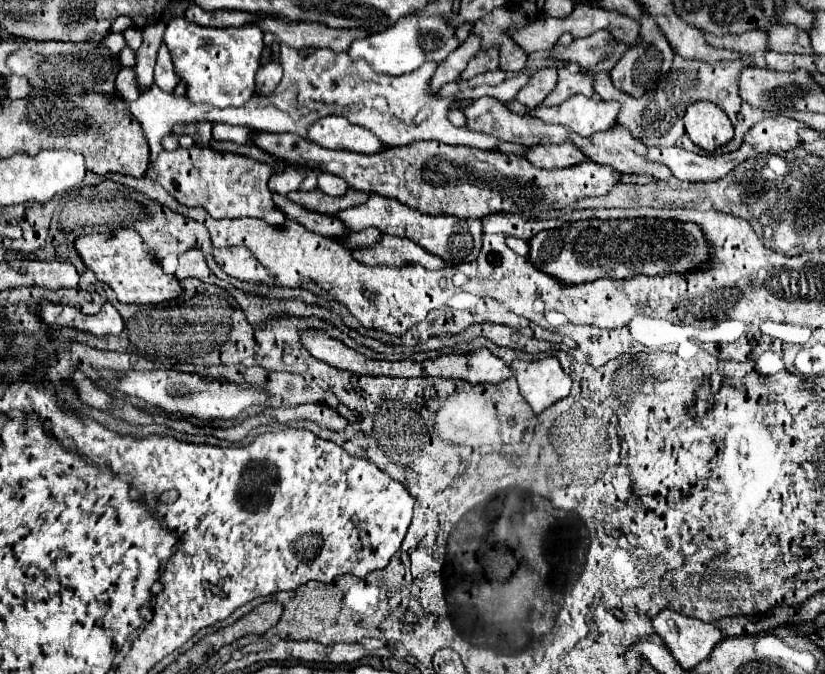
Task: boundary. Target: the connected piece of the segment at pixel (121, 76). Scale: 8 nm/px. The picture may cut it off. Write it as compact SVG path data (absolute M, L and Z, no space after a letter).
M121 69L117 73L115 91L125 103L131 103L139 97L139 87L135 87L135 71L133 69Z

